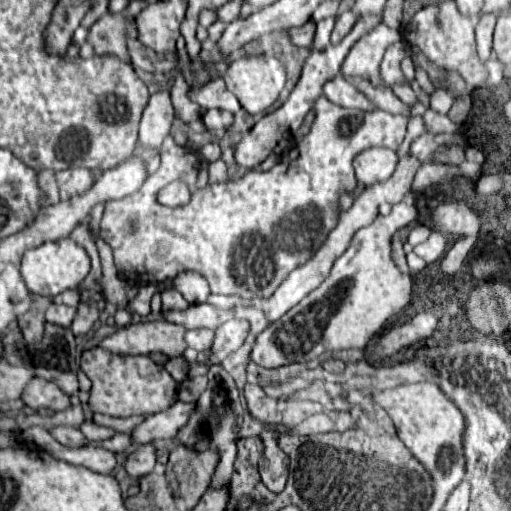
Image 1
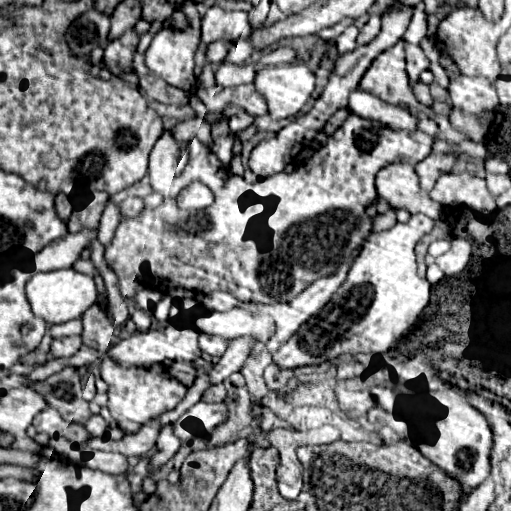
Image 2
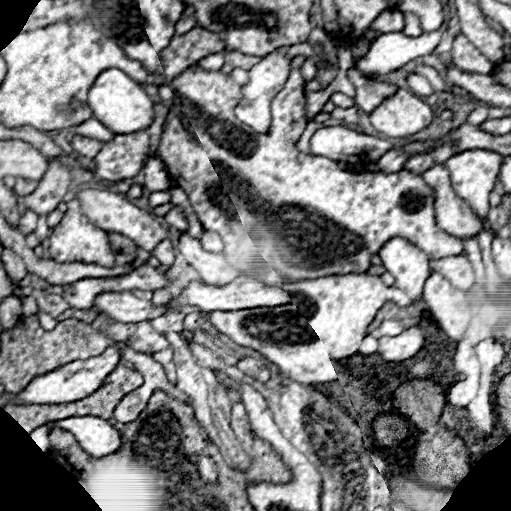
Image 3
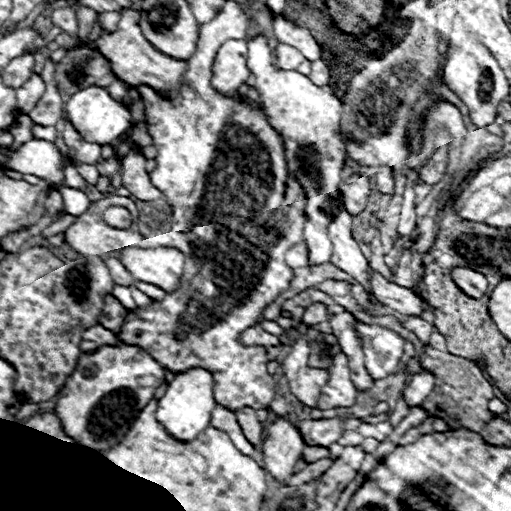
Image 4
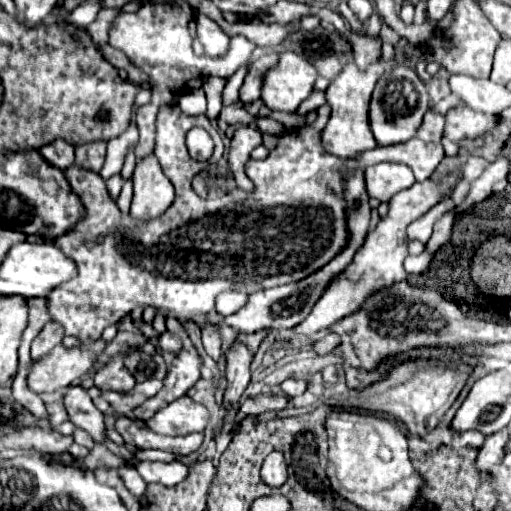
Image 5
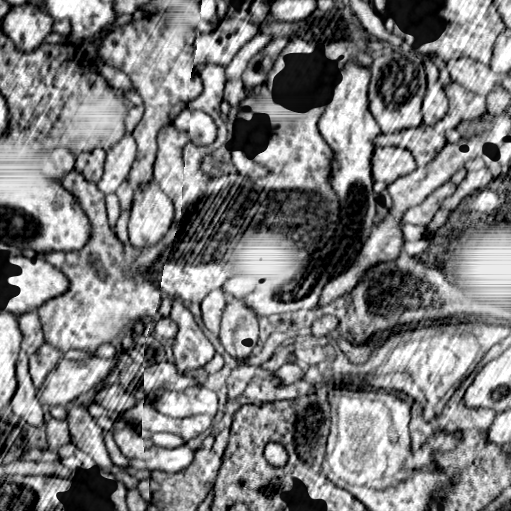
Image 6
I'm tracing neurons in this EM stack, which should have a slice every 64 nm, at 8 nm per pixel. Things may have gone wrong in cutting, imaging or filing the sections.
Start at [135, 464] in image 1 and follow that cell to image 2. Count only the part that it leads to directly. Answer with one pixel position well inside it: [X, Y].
[168, 445]

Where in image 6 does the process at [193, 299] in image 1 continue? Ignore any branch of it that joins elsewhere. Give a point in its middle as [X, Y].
[240, 286]

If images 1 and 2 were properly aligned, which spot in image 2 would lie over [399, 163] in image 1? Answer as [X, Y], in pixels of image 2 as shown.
[420, 173]

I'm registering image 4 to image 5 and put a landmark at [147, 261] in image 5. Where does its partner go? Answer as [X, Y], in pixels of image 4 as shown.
[227, 304]

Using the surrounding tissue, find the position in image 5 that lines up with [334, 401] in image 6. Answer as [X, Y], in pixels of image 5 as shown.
[333, 416]

